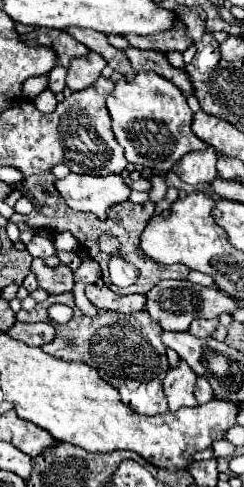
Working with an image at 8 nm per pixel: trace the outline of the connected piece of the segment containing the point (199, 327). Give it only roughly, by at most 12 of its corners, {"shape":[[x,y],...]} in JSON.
{"shape":[[192,321],[196,337],[212,337],[218,321]]}

